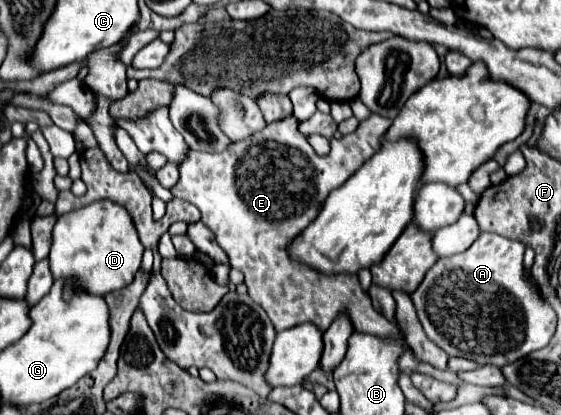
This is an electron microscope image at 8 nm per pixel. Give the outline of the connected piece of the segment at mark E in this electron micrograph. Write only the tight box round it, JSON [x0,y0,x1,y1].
[171,113,463,387]

